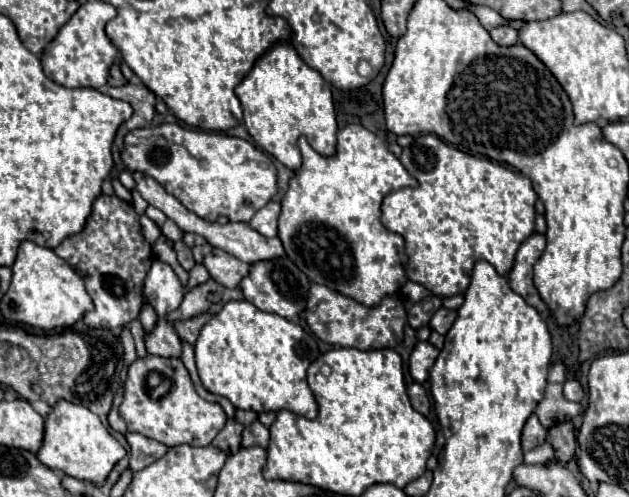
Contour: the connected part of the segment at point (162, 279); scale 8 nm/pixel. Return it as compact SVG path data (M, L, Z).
M154 260L144 280L144 294L158 318L164 318L180 306L184 298L184 286L166 262Z

